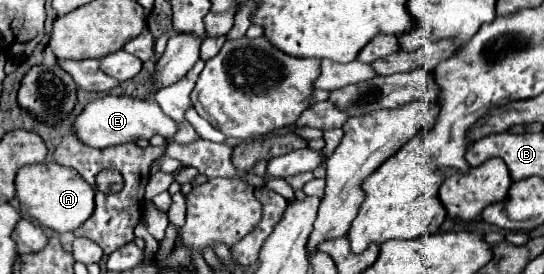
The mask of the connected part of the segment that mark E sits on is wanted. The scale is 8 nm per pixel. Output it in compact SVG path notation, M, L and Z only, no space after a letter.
M104 96L92 100L72 122L72 134L92 148L108 148L124 142L136 142L140 138L150 140L154 134L172 136L176 132L176 122L166 116L154 100L136 100L128 96Z

